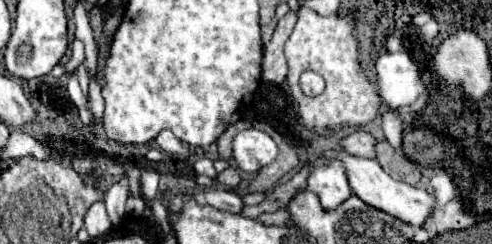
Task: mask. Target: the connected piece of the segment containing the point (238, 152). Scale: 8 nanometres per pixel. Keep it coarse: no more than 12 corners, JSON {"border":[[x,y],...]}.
{"border":[[240,132],[234,160],[256,174],[278,154],[266,132]]}

